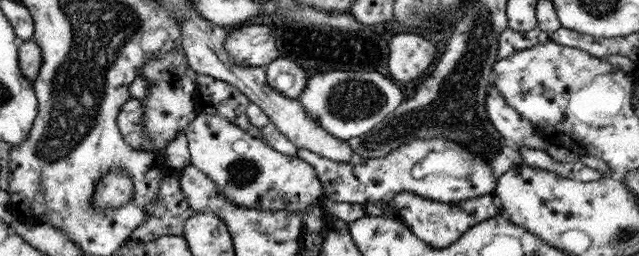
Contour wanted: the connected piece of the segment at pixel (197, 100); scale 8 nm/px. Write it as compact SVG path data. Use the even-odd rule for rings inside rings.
M198 75L194 79L193 102L198 112L216 115L238 125L245 133L260 139L260 131L253 127L246 114L245 97L233 85L209 75Z

